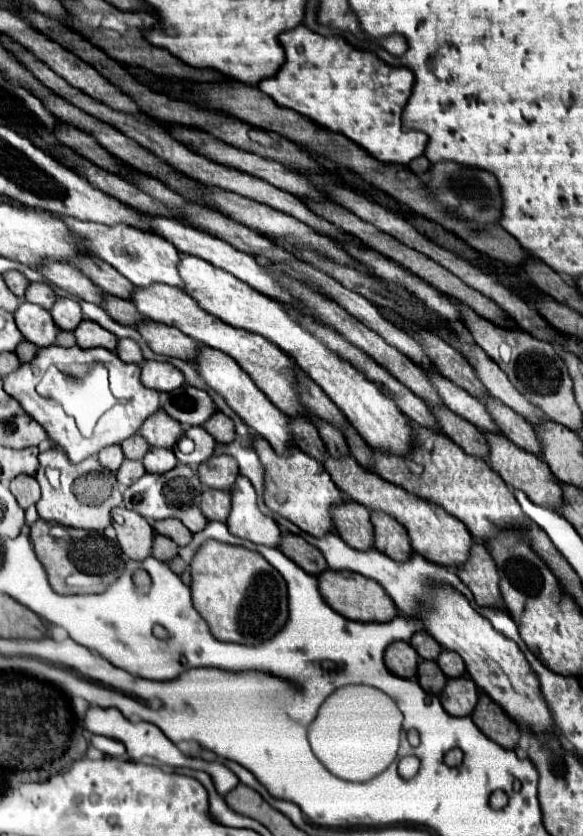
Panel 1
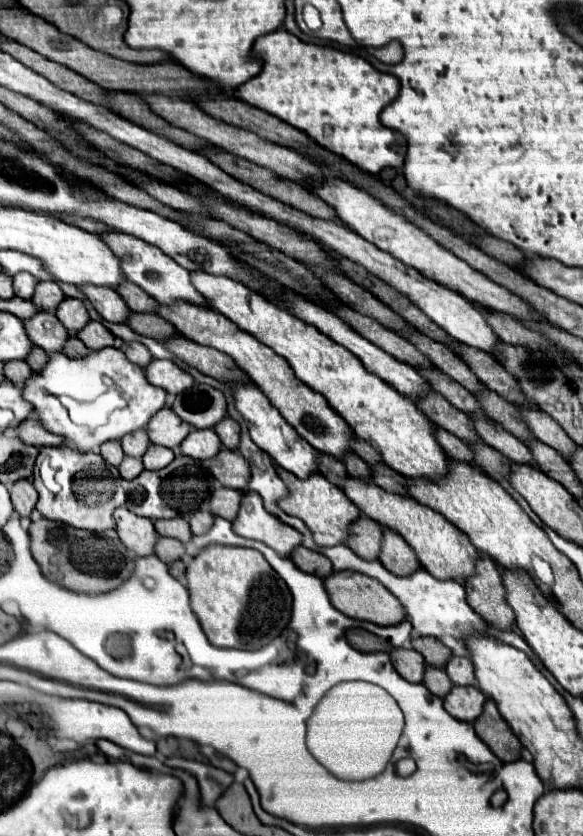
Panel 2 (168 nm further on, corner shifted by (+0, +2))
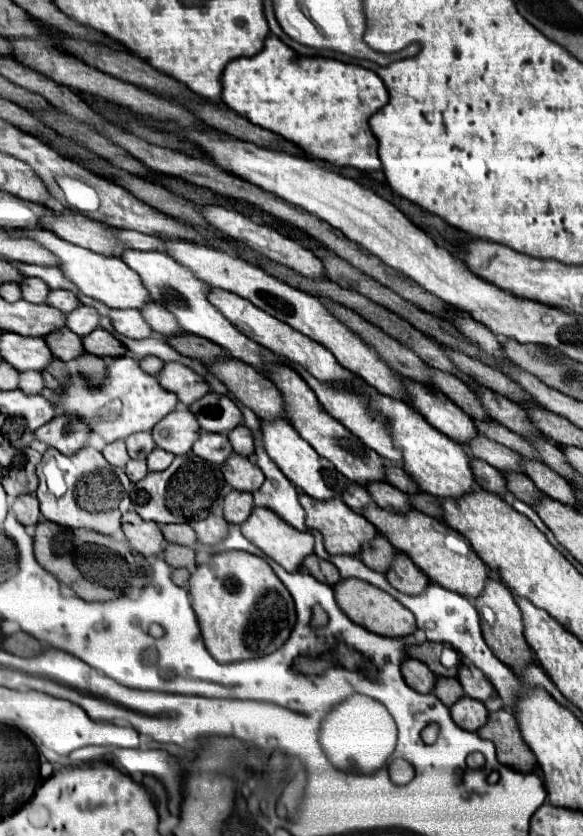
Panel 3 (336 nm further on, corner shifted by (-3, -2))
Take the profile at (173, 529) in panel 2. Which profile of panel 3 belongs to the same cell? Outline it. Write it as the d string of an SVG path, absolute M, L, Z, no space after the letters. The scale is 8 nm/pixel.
M164 524L162 534L168 542L182 546L192 546L196 542L196 532L192 530L190 524Z

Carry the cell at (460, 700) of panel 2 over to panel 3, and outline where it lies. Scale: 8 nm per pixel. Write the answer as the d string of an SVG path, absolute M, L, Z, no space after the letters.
M468 696L460 698L452 708L450 708L450 714L452 714L452 720L468 730L468 732L476 732L478 728L482 728L482 724L486 724L488 720L488 712L484 708L484 704L480 704L478 700L472 700Z

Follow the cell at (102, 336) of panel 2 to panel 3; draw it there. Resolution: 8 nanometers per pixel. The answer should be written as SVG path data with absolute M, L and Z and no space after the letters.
M96 328L88 336L84 336L84 350L94 356L100 356L100 358L104 358L104 356L118 358L118 356L126 354L126 346L104 328Z

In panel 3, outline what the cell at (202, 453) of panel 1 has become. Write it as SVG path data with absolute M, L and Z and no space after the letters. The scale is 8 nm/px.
M202 432L194 444L194 454L206 462L222 464L232 454L232 444L226 434Z

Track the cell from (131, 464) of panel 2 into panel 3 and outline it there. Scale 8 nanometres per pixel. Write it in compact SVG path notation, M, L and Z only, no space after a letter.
M130 460L124 470L126 470L126 474L132 482L138 482L148 474L148 466L146 466L144 460Z

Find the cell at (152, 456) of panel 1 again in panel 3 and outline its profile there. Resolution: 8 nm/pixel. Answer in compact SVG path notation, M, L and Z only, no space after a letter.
M154 448L154 450L150 452L150 456L148 456L148 468L160 472L160 470L168 468L168 466L172 464L172 460L174 460L174 454L164 452L162 448Z

